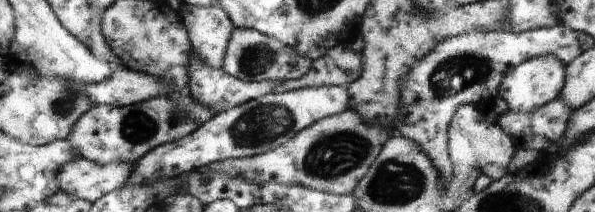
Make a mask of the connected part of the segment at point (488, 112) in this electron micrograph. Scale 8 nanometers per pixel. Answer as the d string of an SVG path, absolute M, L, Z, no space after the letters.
M490 99L458 107L448 126L448 149L453 172L458 173L464 182L474 183L480 175L497 180L508 173L508 165L516 149L512 140L502 131L498 123L500 115L494 111L492 102L493 99Z

